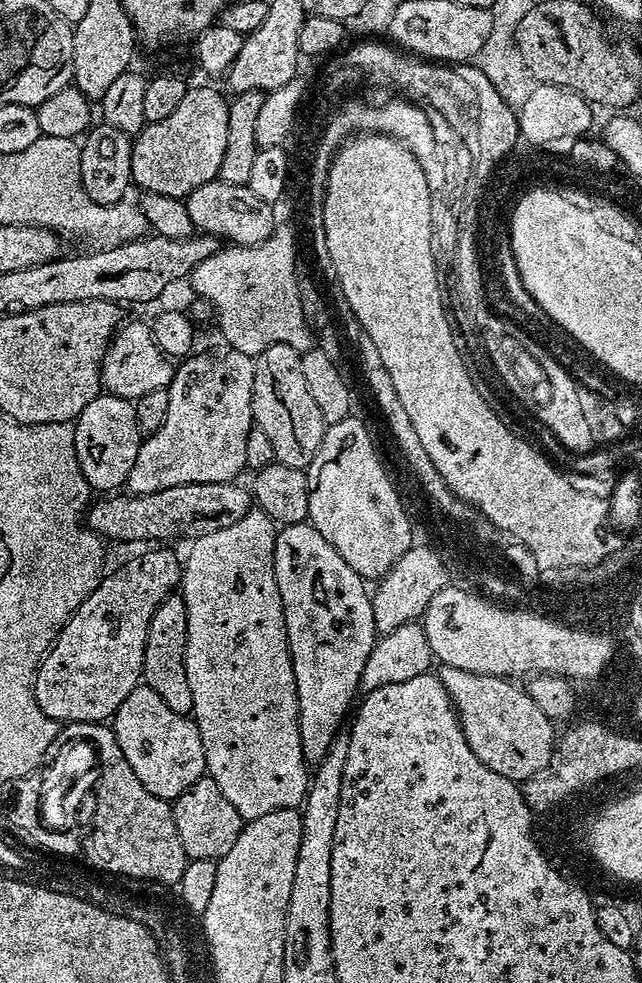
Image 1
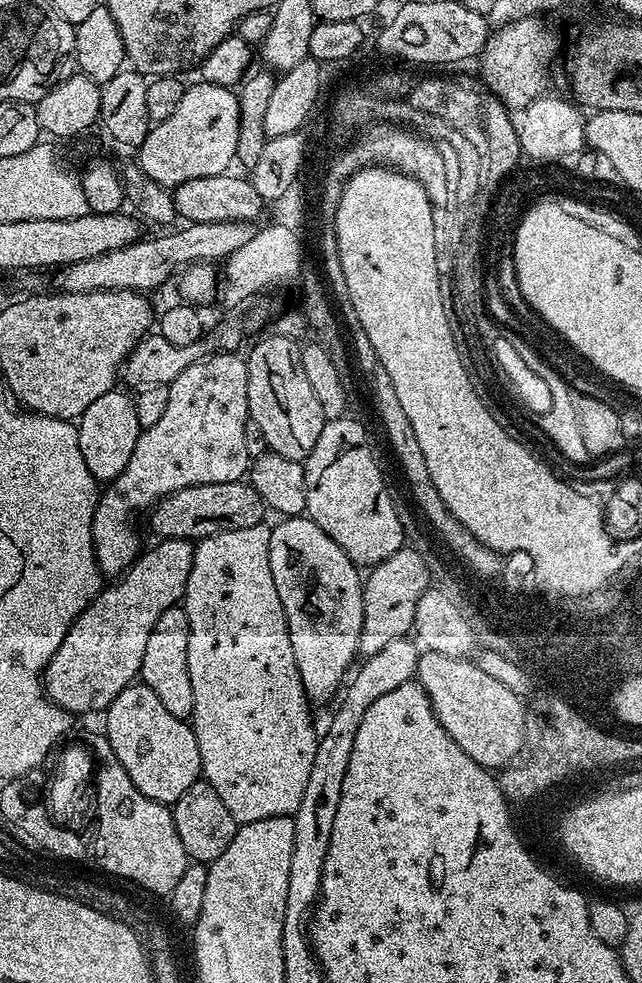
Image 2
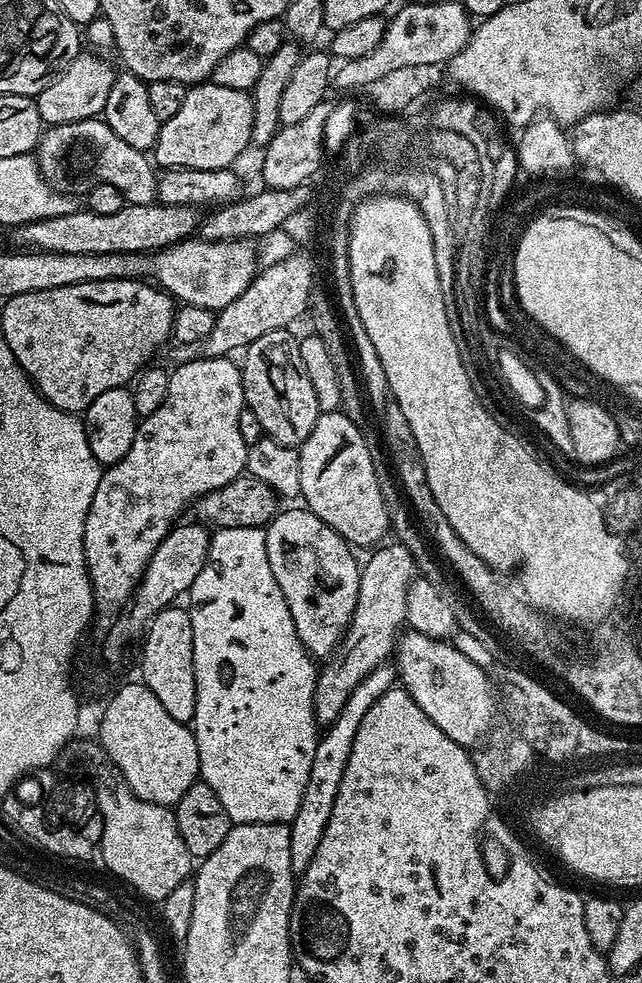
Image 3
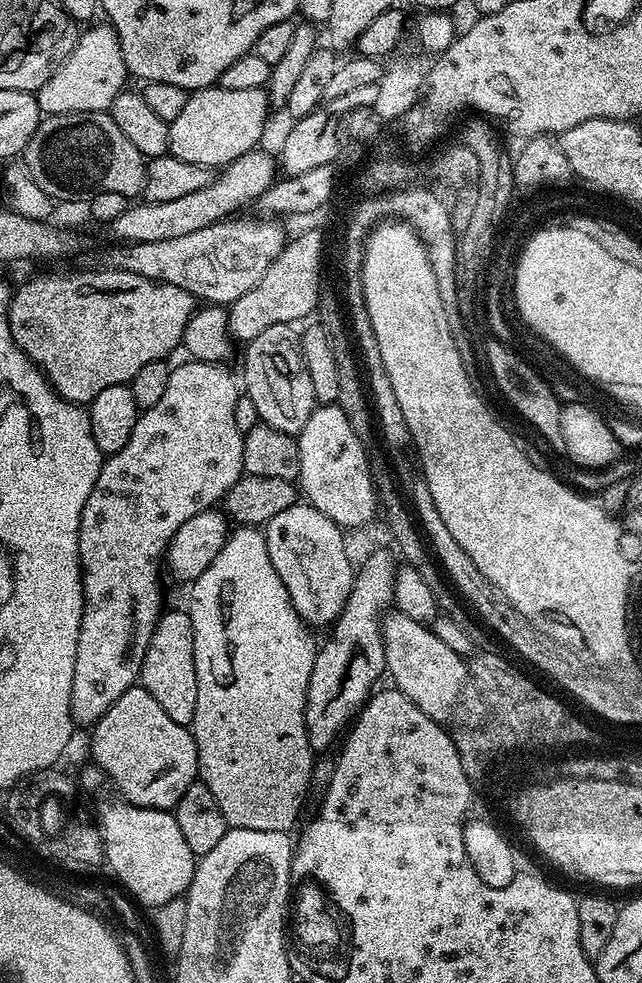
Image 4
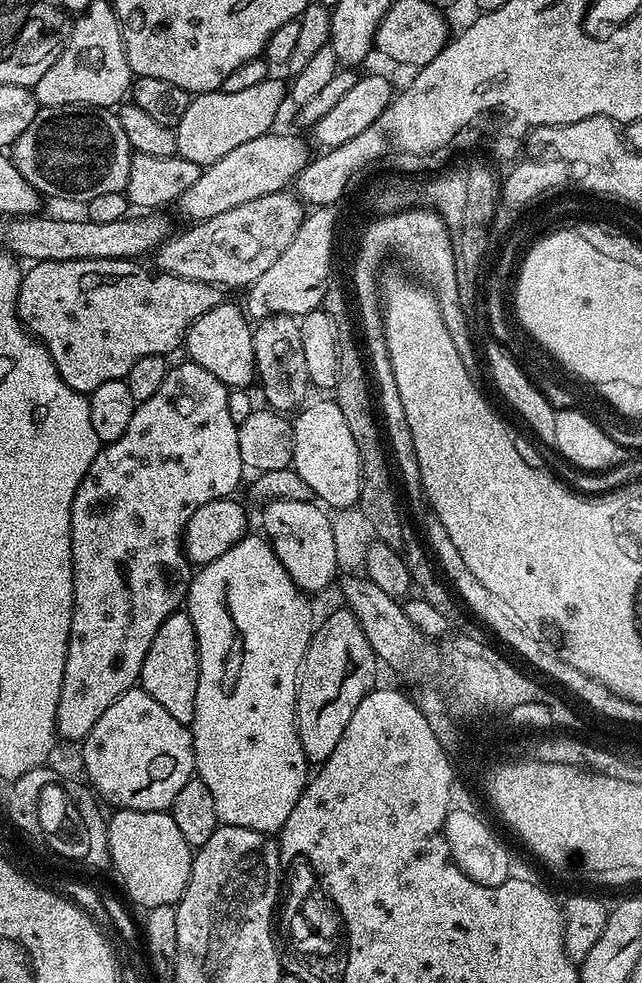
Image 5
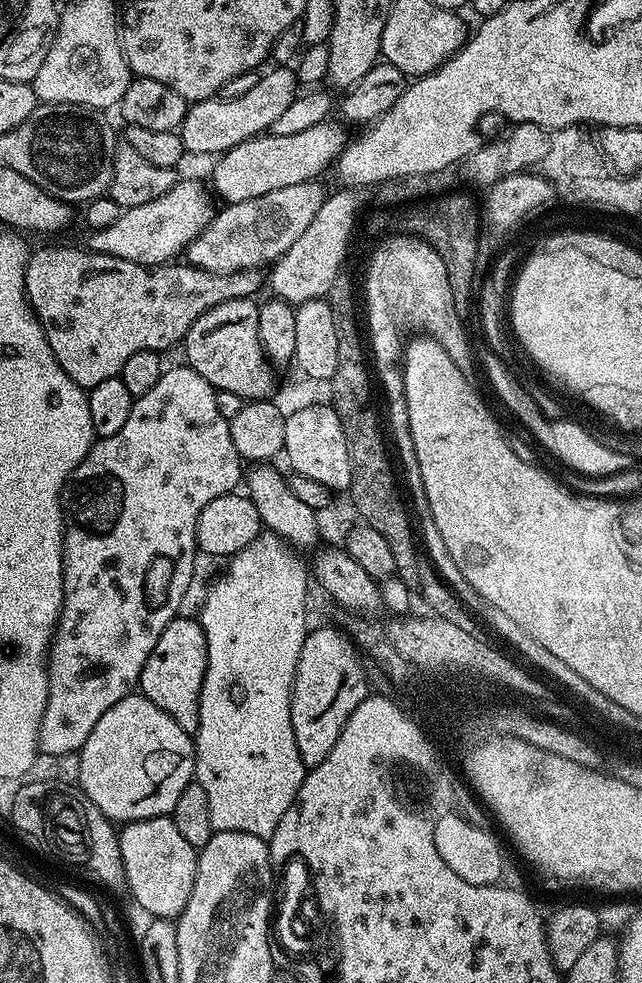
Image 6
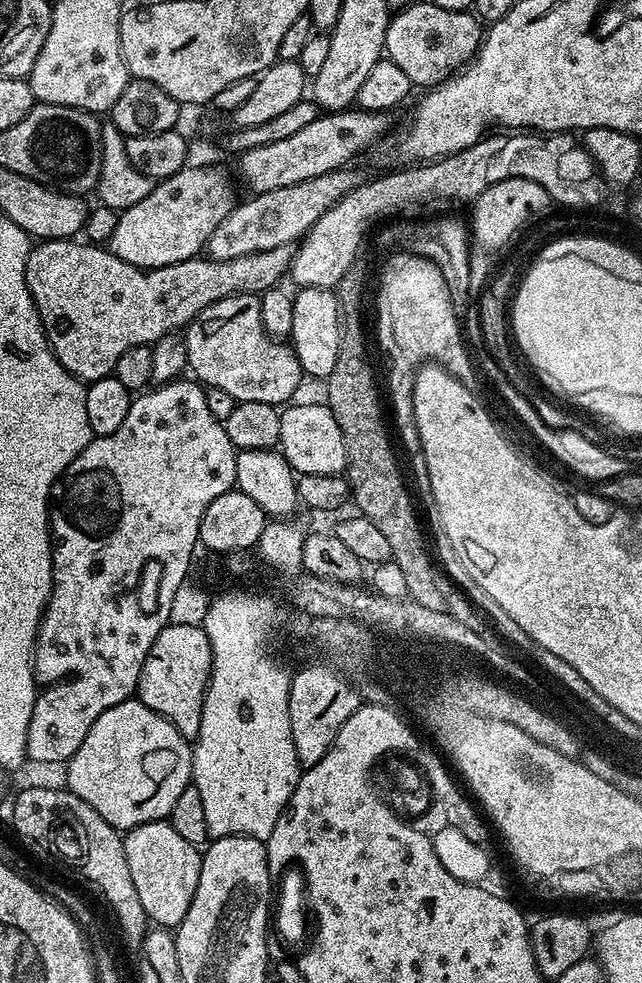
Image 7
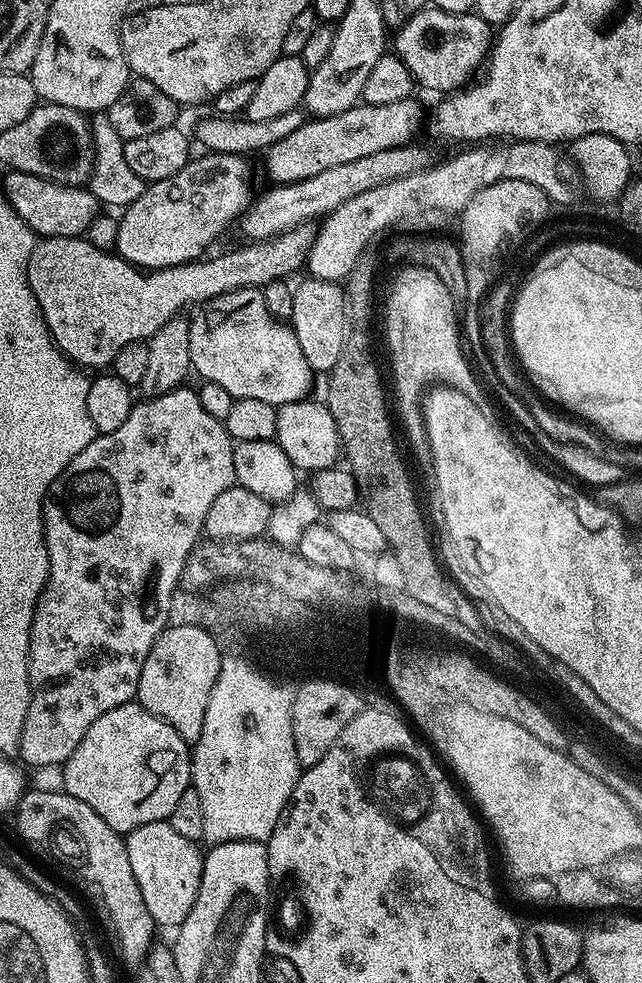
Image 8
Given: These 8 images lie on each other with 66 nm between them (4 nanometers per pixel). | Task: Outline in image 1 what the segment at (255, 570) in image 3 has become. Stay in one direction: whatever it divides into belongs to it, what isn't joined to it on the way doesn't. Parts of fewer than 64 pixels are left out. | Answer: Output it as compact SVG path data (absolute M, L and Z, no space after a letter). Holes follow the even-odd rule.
M253 510L242 518L242 522L234 522L234 526L226 526L226 530L214 530L214 534L206 534L202 538L191 541L188 557L182 560L182 575L179 591L184 598L186 618L188 619L188 637L186 638L186 682L190 682L190 694L194 694L191 715L198 730L202 734L202 750L206 754L206 772L214 782L218 782L218 790L234 805L234 810L246 822L254 818L262 818L262 814L270 814L274 810L287 808L299 809L308 794L310 768L302 754L302 738L300 737L300 703L296 693L296 679L292 655L288 649L288 631L282 598L278 594L278 582L274 578L274 546L276 545L277 525L269 516L259 510Z

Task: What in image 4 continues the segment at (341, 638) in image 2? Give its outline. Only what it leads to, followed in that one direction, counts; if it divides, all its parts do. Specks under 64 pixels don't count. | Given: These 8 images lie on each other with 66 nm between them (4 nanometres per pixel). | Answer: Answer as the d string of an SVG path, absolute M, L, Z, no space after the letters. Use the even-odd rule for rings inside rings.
M297 502L282 510L282 514L274 514L274 518L270 518L263 529L263 534L266 538L270 562L274 562L274 570L278 570L278 578L282 578L282 586L286 586L290 594L290 602L300 619L312 630L324 627L327 629L335 624L346 606L346 598L350 598L354 579L354 560L352 564L347 550L344 549L345 533L333 520L326 518L326 514L322 514L311 504Z

